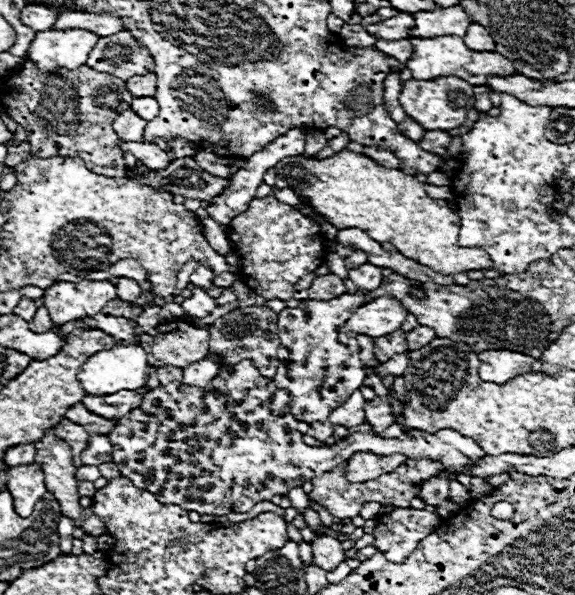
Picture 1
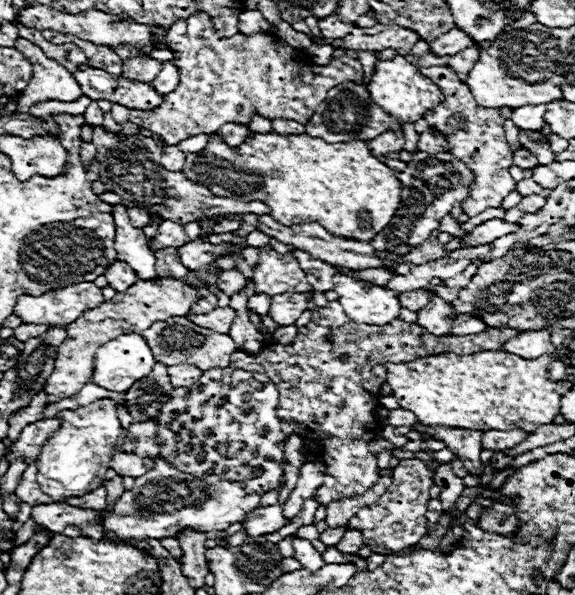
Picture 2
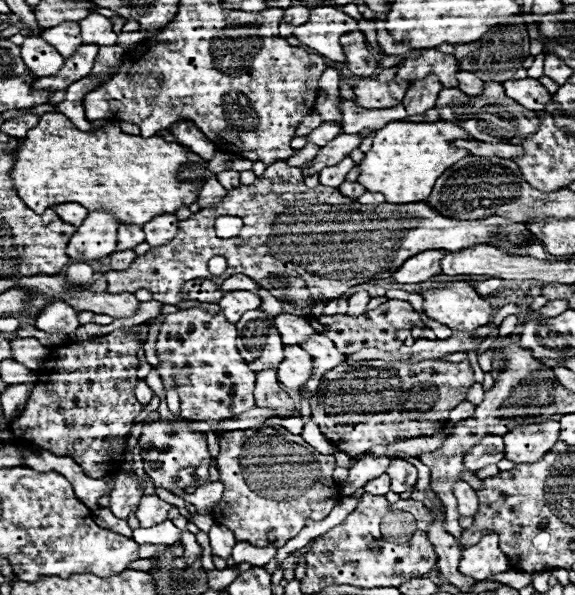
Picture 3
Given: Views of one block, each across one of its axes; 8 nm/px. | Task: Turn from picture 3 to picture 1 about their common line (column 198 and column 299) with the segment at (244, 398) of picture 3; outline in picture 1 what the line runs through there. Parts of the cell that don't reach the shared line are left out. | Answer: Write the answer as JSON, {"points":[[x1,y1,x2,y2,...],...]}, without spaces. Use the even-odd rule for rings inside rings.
{"points":[[358,290,356,294,342,294,326,302,308,300,298,308,284,308,278,314,278,336,282,342,278,360,282,366,278,366,274,384,288,390,291,413,296,420,308,424,328,420,330,412,342,406,362,386,366,368,358,358,356,334,344,330,344,324,364,304,366,294,366,290]]}

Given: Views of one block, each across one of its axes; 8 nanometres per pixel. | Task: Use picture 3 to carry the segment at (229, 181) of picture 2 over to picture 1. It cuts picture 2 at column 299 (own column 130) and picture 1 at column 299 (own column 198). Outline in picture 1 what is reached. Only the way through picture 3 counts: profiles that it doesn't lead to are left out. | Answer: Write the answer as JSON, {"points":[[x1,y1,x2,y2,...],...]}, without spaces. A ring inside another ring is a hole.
{"points":[[342,150,324,160,308,160,304,156,284,158,282,162,278,162,274,166,274,170,276,170,276,188,290,186,294,192,306,196,308,202,312,204,312,208,316,212,324,214,328,218,328,222,334,224,338,230,340,228,360,228,376,242,390,242,406,258,410,258,422,266,430,266,432,270,442,272,442,274,492,268,492,262,490,262,490,256,486,254,486,250,458,246,460,214,450,210,446,200,432,200,426,194,424,184,418,182,410,174,404,174,394,168,384,168,384,166,376,164,374,160,370,160,368,156,348,152,348,150]]}

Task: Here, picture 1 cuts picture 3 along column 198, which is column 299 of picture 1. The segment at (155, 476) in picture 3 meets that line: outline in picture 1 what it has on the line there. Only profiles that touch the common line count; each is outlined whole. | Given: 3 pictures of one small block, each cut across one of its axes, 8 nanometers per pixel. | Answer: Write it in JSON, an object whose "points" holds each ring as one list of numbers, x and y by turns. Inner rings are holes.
{"points":[[250,360,238,362,236,366,222,366,218,370,218,378,214,378,214,382,206,388,186,386,182,382,160,385,144,394,144,402,138,410,116,422,110,432,110,442,114,446,112,462,118,466,122,476,132,480,134,486,152,492,160,502,176,504,202,516,224,516,230,512,250,512,252,506,262,500,270,500,276,494,284,496,290,488,330,472,356,452,374,452,382,456,398,452,414,460,426,458,440,462,448,470,462,470,484,456,472,438,466,438,454,430,440,430,438,434,410,430,400,438,378,438,376,434,356,432,334,446,306,446,302,442,302,434,296,430,296,420,290,414,288,400,288,392,276,388,272,380,264,378]]}

